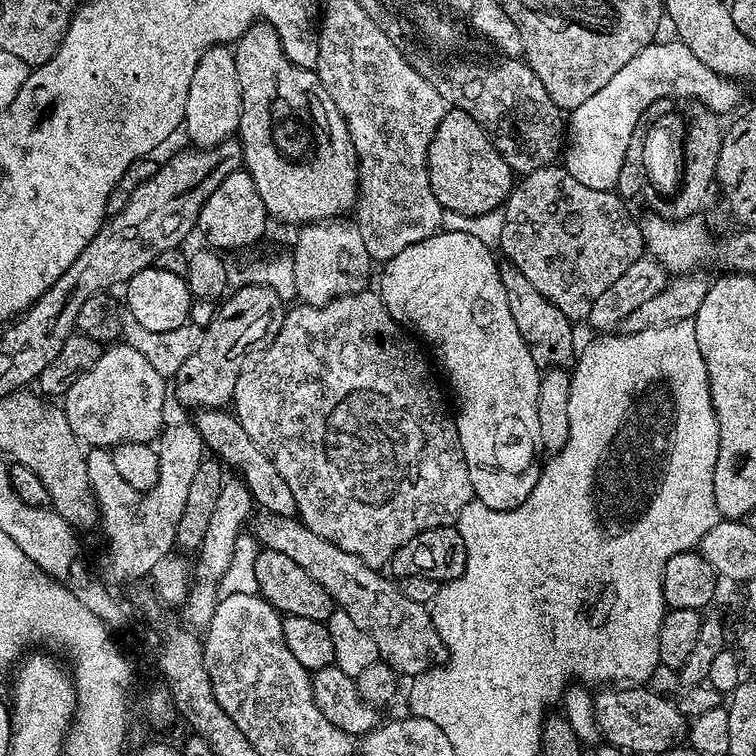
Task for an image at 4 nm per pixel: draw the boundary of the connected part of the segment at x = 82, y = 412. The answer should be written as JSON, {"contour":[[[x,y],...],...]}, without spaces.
{"contour":[[[116,342],[101,351],[98,362],[70,386],[62,398],[62,407],[70,430],[85,445],[111,449],[117,444],[152,444],[165,427],[164,403],[170,400],[166,377],[154,370],[136,349]]]}

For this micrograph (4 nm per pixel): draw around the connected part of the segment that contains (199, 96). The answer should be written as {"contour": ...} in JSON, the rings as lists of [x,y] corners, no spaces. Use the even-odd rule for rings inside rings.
{"contour":[[[216,44],[213,48],[208,48],[205,52],[200,53],[198,58],[198,66],[194,70],[194,78],[188,80],[188,93],[186,94],[186,110],[182,114],[182,128],[183,131],[188,131],[188,136],[200,148],[216,148],[228,135],[235,133],[240,126],[240,111],[242,110],[242,90],[238,86],[238,66],[236,65],[236,54],[231,47]]]}

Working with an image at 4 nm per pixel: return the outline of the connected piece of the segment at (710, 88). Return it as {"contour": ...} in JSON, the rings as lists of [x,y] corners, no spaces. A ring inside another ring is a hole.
{"contour":[[[678,38],[671,39],[668,42],[655,40],[643,47],[593,97],[571,109],[570,122],[566,124],[564,167],[582,186],[608,191],[616,188],[636,122],[656,100],[690,98],[720,116],[732,111],[741,102],[744,90],[737,81],[710,70],[685,43]]]}

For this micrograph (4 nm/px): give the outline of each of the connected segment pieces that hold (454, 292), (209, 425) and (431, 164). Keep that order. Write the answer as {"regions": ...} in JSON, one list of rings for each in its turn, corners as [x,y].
{"regions":[[[[438,231],[422,242],[414,242],[414,246],[406,246],[402,254],[394,254],[394,258],[386,261],[378,295],[397,324],[409,329],[417,328],[424,335],[423,343],[428,343],[436,351],[448,375],[447,387],[450,392],[452,387],[456,404],[460,407],[455,409],[454,415],[462,454],[466,458],[466,470],[470,470],[473,497],[490,510],[508,512],[530,498],[530,490],[534,490],[540,477],[542,449],[538,434],[538,386],[542,372],[536,367],[534,358],[530,358],[522,334],[518,334],[518,325],[506,302],[506,286],[502,286],[498,256],[492,250],[474,234]]],[[[202,408],[195,416],[194,423],[198,432],[202,434],[205,449],[219,457],[229,469],[237,468],[236,472],[249,488],[257,509],[283,516],[297,515],[294,490],[290,490],[286,478],[278,474],[278,466],[274,466],[272,459],[257,446],[254,438],[246,434],[239,418],[224,408]]],[[[454,107],[445,111],[428,147],[428,173],[434,198],[438,198],[441,209],[463,216],[481,216],[497,211],[514,187],[512,167],[492,144],[484,127],[474,122],[470,114]]]]}

